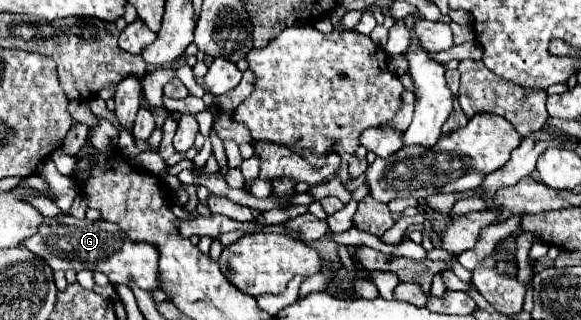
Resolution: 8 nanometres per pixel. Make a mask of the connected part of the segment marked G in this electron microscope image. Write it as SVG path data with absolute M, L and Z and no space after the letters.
M60 215L56 219L46 219L42 231L24 241L24 247L42 257L54 271L82 271L100 269L108 275L112 285L128 285L130 279L142 289L156 291L158 287L158 249L148 243L130 243L122 229L110 221L90 221L74 219L70 215Z

